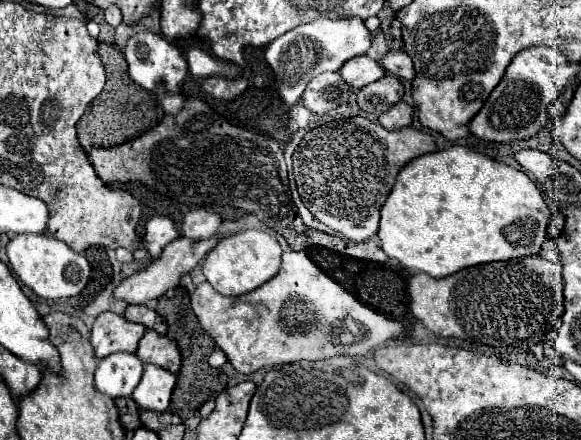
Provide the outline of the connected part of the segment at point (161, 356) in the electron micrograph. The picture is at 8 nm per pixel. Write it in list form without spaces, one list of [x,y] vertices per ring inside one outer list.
[[[146,331],[146,335],[142,337],[136,357],[142,363],[160,365],[162,369],[166,369],[170,373],[178,373],[178,369],[180,369],[180,351],[178,351],[176,343],[170,341],[168,337],[160,337],[158,333],[152,333],[152,331]]]

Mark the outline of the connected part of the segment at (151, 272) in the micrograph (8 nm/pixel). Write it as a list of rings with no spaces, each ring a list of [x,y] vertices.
[[[178,237],[174,239],[172,243],[168,243],[164,247],[164,251],[160,253],[158,259],[152,259],[148,263],[148,267],[144,267],[142,271],[126,277],[116,289],[114,289],[114,299],[116,301],[128,301],[128,305],[144,305],[148,303],[150,299],[158,299],[162,297],[168,289],[174,289],[180,285],[180,279],[190,273],[198,263],[200,259],[216,245],[218,237],[212,237],[208,241],[188,241],[186,237]]]

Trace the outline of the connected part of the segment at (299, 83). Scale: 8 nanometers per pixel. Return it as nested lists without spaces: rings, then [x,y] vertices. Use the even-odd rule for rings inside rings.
[[[320,17],[312,23],[298,25],[296,29],[290,29],[288,33],[284,33],[276,41],[272,41],[272,45],[266,47],[264,59],[276,75],[280,97],[284,99],[286,105],[294,105],[302,97],[310,79],[314,79],[316,75],[320,75],[324,71],[338,71],[348,59],[366,55],[370,43],[372,43],[372,33],[364,25],[362,19],[358,19],[358,17],[348,17],[348,19]]]

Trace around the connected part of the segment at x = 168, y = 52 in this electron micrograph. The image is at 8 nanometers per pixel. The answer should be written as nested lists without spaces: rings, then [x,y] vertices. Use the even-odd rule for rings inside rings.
[[[146,29],[140,31],[136,35],[132,35],[126,43],[124,49],[124,57],[128,61],[128,75],[132,77],[132,81],[136,81],[140,87],[144,89],[156,89],[158,83],[166,83],[166,87],[170,91],[180,91],[180,85],[186,77],[186,59],[182,57],[182,53],[178,51],[178,47],[174,47],[172,43],[168,43],[162,35]]]

